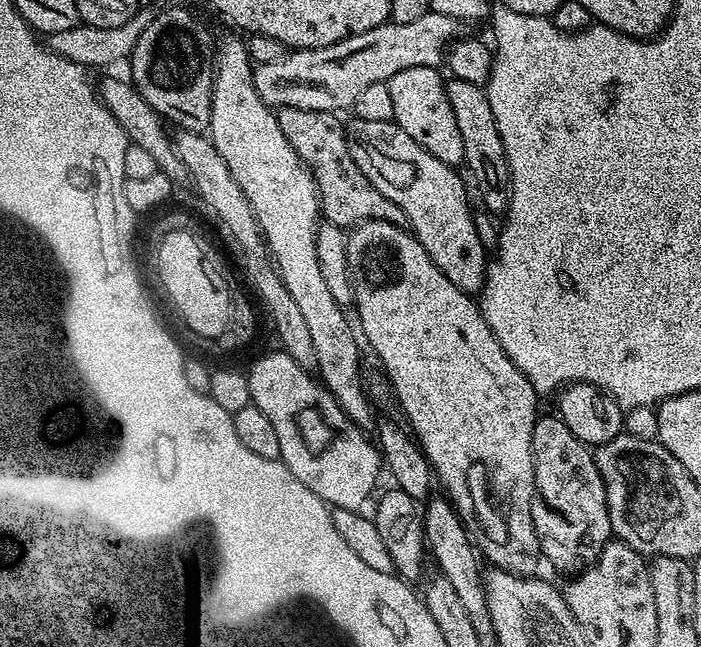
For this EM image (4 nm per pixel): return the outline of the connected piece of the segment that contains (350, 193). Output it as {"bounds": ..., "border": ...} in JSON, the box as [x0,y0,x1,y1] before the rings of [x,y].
{"bounds":[275,108,393,230],"border":[[[277,108],[275,114],[278,126],[282,126],[282,134],[286,134],[290,146],[312,174],[319,196],[319,211],[329,225],[348,230],[361,220],[380,218],[388,214],[388,211],[393,211],[393,204],[378,192],[366,178],[366,174],[362,174],[362,170],[355,164],[351,157],[349,137],[344,134],[339,120],[341,117],[337,113]]]}

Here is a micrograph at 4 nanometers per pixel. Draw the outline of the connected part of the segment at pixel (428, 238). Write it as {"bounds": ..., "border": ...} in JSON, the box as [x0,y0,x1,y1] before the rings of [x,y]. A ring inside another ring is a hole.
{"bounds":[406,171,486,290],"border":[[[459,171],[442,172],[440,178],[434,178],[434,184],[432,196],[426,196],[424,208],[414,214],[414,222],[406,222],[407,227],[454,286],[465,290],[479,289],[486,280],[486,255],[480,232],[468,209],[468,192],[460,181]]]}

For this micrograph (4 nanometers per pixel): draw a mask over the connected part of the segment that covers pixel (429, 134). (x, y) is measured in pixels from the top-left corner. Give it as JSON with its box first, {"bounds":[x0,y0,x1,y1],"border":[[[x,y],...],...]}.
{"bounds":[386,68,464,166],"border":[[[411,68],[389,78],[386,83],[394,101],[392,120],[431,156],[443,164],[460,166],[464,162],[462,134],[458,134],[458,122],[454,122],[454,110],[444,89],[445,81],[440,80],[438,73],[436,68]]]}

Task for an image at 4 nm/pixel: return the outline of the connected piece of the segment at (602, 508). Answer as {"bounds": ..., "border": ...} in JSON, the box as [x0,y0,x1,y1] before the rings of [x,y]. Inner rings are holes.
{"bounds":[532,415,613,574],"border":[[[541,415],[532,431],[532,469],[534,470],[535,495],[552,512],[540,512],[536,516],[536,540],[544,556],[560,572],[576,574],[589,567],[600,556],[605,544],[613,539],[612,523],[606,506],[606,490],[602,474],[596,465],[593,449],[582,443],[566,426],[559,415]]]}

